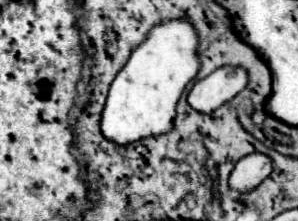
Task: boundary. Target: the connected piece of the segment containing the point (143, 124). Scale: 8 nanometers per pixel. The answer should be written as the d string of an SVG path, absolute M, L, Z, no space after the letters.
M186 19L156 25L146 41L132 51L128 63L112 81L100 121L102 135L116 145L130 145L144 137L172 131L176 103L200 67L196 47L196 29Z

